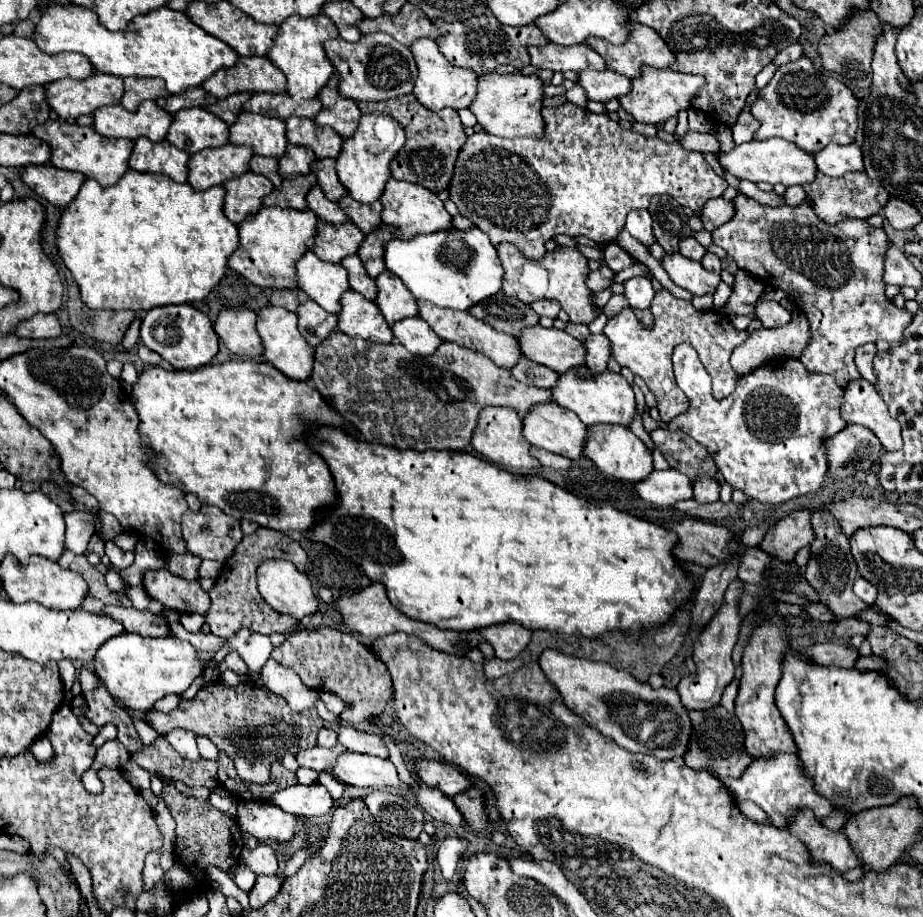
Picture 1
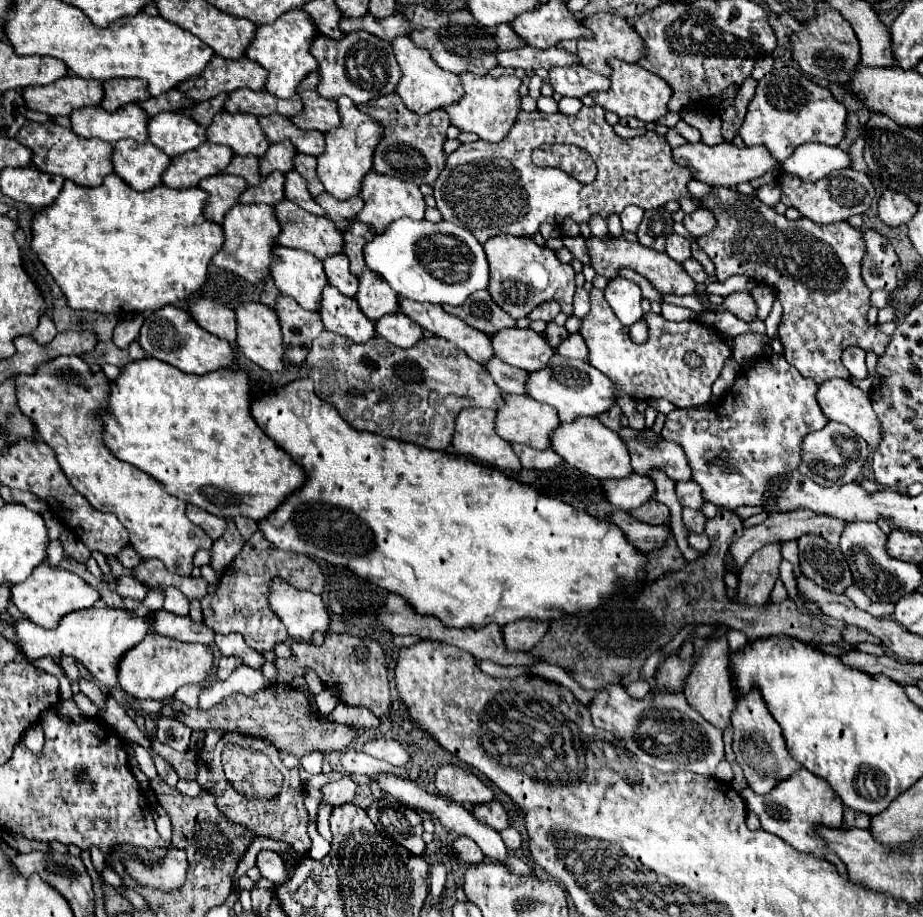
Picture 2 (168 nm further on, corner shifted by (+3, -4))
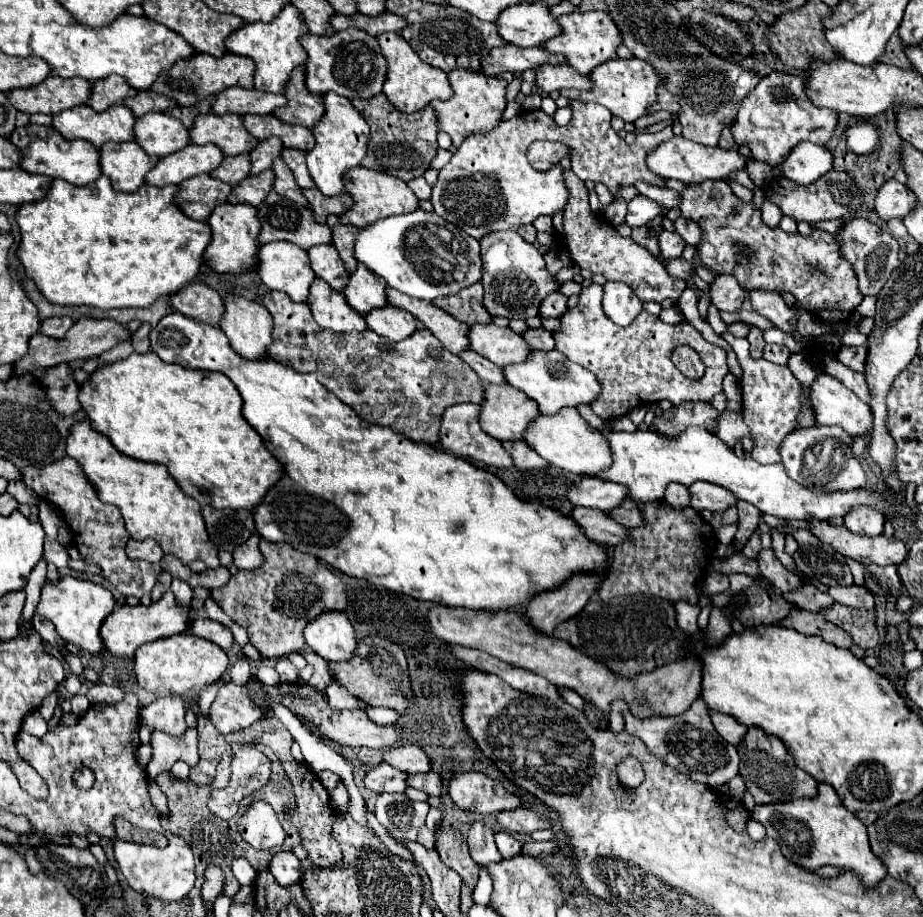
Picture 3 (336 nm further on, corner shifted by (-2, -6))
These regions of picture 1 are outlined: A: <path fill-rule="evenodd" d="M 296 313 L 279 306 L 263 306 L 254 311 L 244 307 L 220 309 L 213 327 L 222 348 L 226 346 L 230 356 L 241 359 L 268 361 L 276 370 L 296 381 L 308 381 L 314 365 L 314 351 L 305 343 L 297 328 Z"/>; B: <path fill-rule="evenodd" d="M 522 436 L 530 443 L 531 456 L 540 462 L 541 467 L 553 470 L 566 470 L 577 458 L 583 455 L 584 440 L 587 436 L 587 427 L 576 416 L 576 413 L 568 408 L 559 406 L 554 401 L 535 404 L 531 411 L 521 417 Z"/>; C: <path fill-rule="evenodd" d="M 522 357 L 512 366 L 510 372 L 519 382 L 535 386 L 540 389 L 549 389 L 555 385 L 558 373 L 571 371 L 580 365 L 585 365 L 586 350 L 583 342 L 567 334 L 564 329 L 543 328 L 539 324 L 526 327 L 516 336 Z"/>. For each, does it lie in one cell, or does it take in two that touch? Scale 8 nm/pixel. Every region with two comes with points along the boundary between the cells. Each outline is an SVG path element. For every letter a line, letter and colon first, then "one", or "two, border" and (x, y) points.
A: two, border (257, 311), (255, 329), (261, 340), (262, 356), (265, 360)
B: two, border (538, 448), (542, 447), (553, 453), (559, 453), (568, 457), (573, 462)
C: two, border (522, 357), (546, 365), (557, 373)

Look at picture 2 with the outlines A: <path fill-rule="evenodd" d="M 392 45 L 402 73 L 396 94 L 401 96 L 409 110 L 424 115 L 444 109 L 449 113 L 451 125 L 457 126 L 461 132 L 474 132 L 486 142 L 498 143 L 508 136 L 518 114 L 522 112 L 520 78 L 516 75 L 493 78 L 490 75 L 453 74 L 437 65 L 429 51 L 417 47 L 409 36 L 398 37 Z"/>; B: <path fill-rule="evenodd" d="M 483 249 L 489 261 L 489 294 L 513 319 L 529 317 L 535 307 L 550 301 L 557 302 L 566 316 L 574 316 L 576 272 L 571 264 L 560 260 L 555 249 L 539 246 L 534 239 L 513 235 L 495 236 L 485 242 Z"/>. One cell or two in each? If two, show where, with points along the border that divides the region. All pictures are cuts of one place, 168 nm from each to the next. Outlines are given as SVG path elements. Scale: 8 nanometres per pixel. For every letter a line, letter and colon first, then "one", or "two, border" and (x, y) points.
A: two, border (460, 75), (464, 94), (444, 109)
B: one

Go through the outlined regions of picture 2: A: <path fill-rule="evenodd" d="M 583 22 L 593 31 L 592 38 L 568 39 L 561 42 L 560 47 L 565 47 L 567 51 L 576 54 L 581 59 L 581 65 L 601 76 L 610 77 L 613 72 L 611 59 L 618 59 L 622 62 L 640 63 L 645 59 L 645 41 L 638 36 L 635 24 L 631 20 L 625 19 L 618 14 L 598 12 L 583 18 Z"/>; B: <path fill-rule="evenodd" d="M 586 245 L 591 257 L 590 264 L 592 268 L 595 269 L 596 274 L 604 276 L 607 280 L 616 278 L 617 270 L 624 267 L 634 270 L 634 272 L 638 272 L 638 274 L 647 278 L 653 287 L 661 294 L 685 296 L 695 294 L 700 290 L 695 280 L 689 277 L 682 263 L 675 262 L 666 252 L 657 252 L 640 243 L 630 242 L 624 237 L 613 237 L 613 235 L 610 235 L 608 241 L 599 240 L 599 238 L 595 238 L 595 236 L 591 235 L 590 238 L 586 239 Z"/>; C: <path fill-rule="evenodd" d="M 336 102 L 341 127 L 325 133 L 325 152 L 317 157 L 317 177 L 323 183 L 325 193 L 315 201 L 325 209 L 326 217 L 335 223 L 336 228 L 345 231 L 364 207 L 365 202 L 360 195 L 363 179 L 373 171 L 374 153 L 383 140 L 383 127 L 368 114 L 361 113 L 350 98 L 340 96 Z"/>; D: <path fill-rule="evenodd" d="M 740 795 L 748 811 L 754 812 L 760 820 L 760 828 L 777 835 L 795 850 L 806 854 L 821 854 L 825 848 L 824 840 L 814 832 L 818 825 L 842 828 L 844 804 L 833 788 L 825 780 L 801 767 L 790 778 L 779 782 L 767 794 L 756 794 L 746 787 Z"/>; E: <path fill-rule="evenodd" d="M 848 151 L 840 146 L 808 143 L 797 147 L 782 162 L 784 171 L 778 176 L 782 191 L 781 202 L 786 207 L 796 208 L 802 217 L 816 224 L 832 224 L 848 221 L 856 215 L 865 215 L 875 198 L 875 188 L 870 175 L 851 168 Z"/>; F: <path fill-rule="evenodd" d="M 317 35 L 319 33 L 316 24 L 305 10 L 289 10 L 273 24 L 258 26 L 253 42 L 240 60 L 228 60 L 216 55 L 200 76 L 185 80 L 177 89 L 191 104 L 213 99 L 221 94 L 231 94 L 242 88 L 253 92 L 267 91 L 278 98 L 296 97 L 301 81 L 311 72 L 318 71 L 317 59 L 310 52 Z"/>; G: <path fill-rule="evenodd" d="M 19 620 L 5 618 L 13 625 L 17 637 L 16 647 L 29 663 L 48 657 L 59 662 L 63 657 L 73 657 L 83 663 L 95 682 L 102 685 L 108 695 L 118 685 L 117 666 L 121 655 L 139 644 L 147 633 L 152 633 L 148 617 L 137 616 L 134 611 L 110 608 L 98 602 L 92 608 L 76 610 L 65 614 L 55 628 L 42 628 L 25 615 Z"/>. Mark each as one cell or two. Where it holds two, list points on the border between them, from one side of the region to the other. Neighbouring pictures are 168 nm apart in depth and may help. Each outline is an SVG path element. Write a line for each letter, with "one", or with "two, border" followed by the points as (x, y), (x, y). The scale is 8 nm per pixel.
A: one
B: one
C: two, border (325, 191), (338, 199), (348, 199), (353, 195), (359, 195)
D: one
E: two, border (850, 167), (834, 170), (815, 181), (804, 181), (793, 173), (783, 172)
F: two, border (245, 56), (256, 61), (266, 71), (265, 90)
G: one

